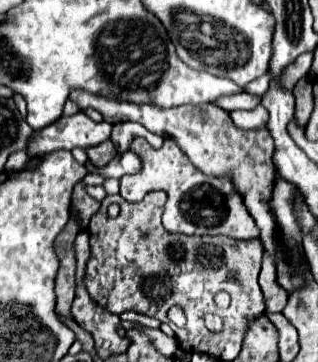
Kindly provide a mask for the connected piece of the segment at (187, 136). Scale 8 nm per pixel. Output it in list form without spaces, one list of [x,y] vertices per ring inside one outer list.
[[[72,91],[70,99],[80,107],[80,111],[92,107],[102,113],[105,121],[109,123],[120,123],[125,121],[138,121],[142,123],[148,131],[158,133],[158,135],[168,135],[176,139],[178,147],[186,157],[192,161],[196,169],[210,177],[230,177],[234,181],[234,189],[244,199],[244,205],[248,213],[254,217],[260,229],[260,241],[264,245],[264,251],[270,253],[272,261],[276,263],[278,249],[284,245],[278,223],[274,219],[274,213],[270,209],[270,197],[274,191],[274,181],[276,181],[276,169],[272,165],[272,137],[266,129],[260,131],[240,131],[234,127],[230,113],[214,103],[206,105],[180,105],[172,109],[160,109],[156,105],[136,105],[136,103],[126,103],[126,101],[116,101],[116,99],[106,99],[94,93],[84,93],[84,91]]]

